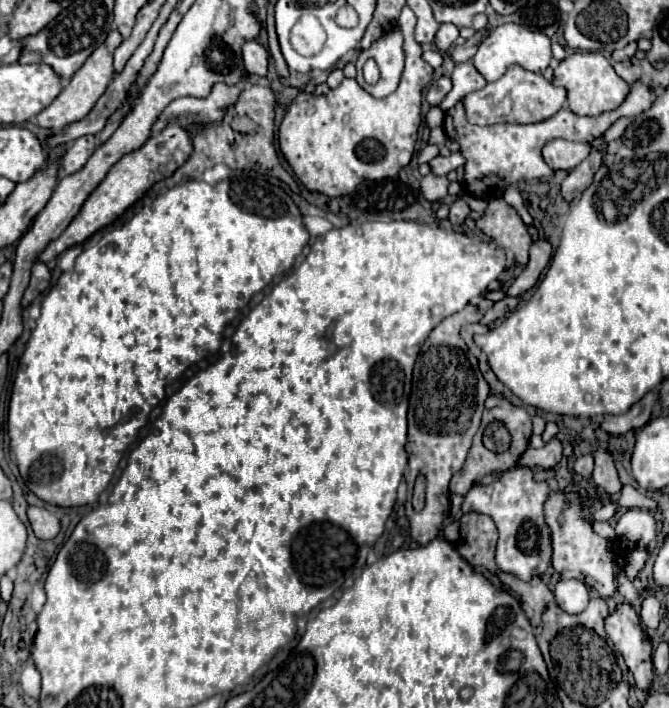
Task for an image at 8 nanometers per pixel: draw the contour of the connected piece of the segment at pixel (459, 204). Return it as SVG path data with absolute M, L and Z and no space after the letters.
M457 198L453 204L451 204L451 210L449 210L449 220L453 222L453 224L463 224L463 220L467 218L467 214L469 214L471 210L469 210L469 206L461 200L461 198Z

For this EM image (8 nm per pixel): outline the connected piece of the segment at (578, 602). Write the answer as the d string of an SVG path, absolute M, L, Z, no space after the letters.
M561 580L555 586L555 600L561 610L581 614L589 604L589 586L581 580Z

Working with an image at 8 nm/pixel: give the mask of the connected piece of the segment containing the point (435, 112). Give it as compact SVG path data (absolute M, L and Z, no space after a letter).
M433 106L433 108L427 112L425 124L427 124L431 130L443 124L443 110L441 110L441 106Z

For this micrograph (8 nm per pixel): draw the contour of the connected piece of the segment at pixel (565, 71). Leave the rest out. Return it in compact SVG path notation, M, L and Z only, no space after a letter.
M575 52L557 62L553 86L563 86L567 90L567 106L579 116L599 116L615 110L629 94L629 84L615 74L613 66L601 52Z

